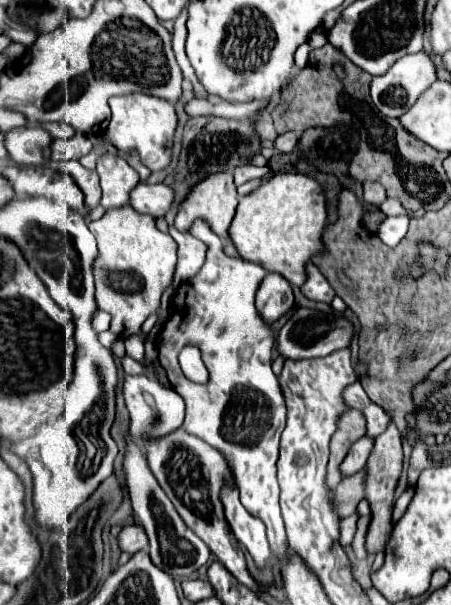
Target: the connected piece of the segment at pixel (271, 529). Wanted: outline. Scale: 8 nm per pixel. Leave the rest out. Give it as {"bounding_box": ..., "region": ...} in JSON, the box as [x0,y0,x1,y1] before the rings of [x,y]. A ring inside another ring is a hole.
{"bounding_box":[156,221,288,585],"region":[[[196,221],[190,235],[208,245],[206,263],[192,279],[182,283],[172,297],[170,317],[156,341],[158,357],[168,371],[172,389],[186,403],[186,419],[182,427],[190,435],[200,437],[224,453],[234,469],[242,505],[254,513],[254,517],[264,521],[272,547],[272,569],[276,583],[280,585],[280,569],[288,549],[278,501],[280,489],[276,481],[276,461],[280,433],[286,427],[286,403],[282,401],[278,377],[272,371],[274,331],[266,321],[262,321],[254,303],[256,289],[264,279],[266,269],[224,255],[222,239],[214,235],[204,221]],[[186,343],[202,349],[202,359],[210,371],[210,381],[206,385],[188,381],[180,371],[178,353]]]}

